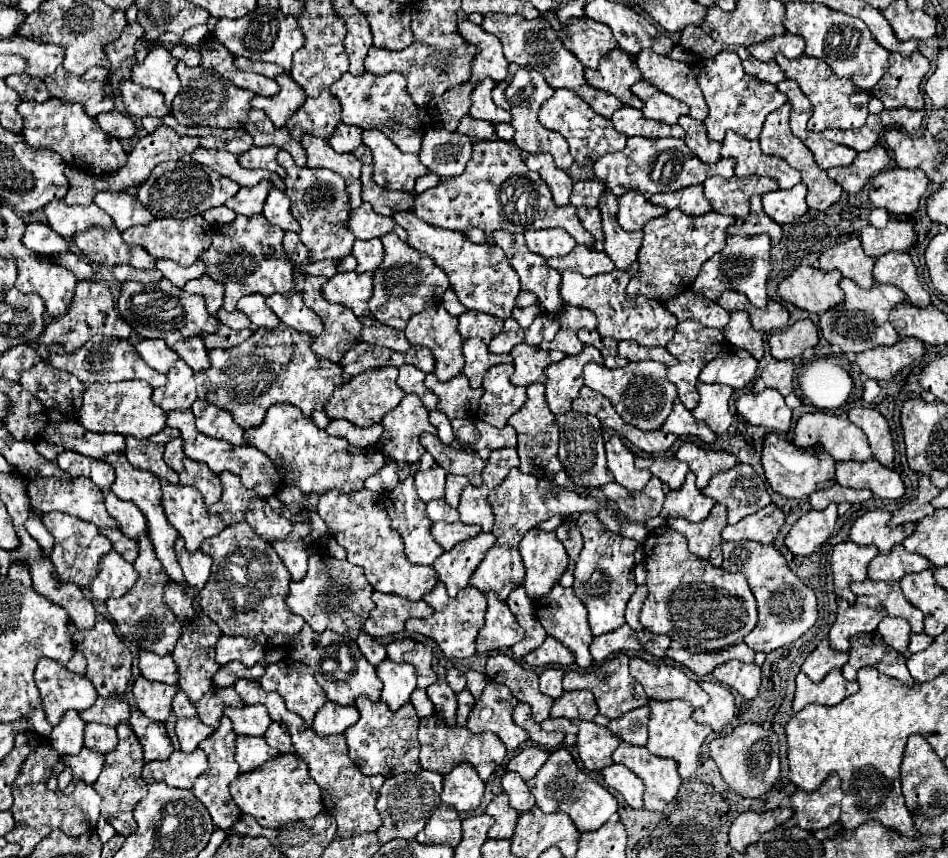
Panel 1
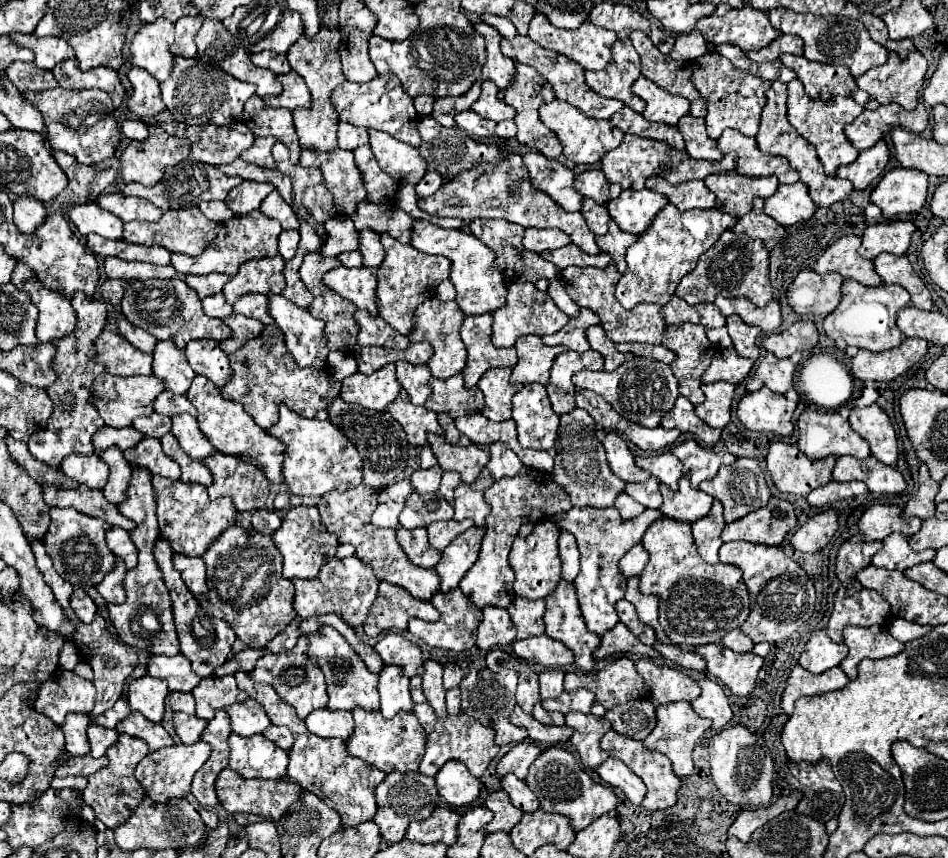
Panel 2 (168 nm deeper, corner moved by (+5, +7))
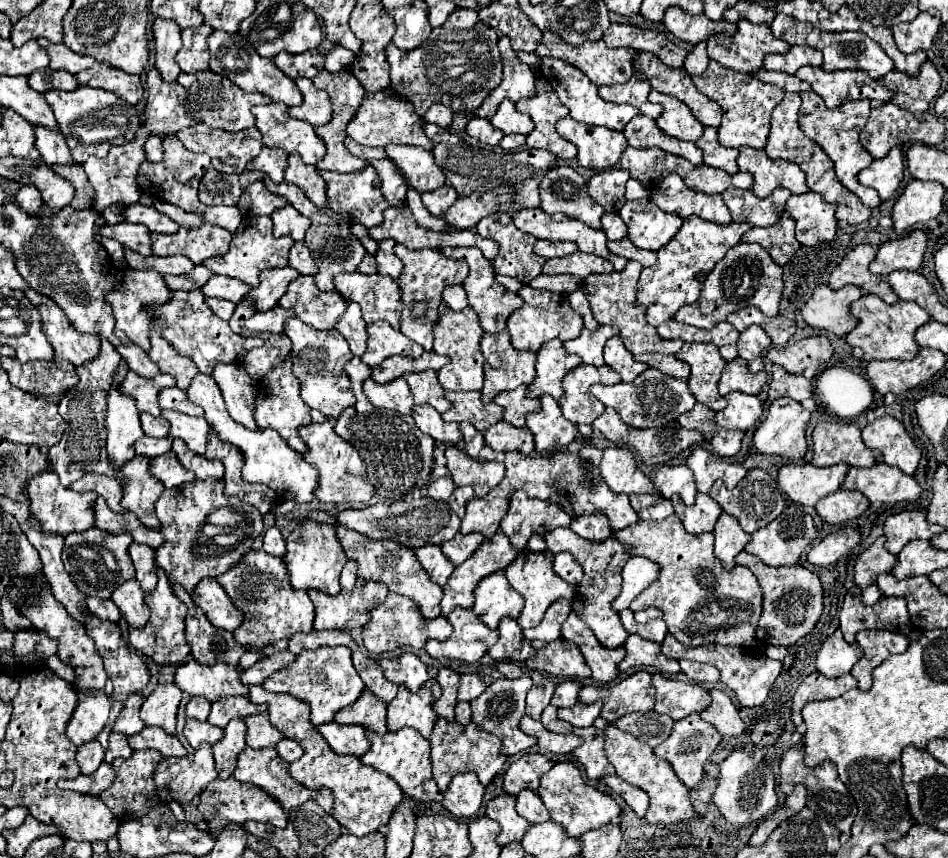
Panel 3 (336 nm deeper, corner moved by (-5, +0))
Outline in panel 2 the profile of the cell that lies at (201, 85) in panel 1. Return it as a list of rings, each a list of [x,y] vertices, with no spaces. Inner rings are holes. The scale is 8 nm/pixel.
[[[176,57],[172,75],[160,83],[162,89],[162,101],[166,103],[168,111],[174,115],[176,121],[182,121],[186,125],[230,125],[238,123],[242,117],[242,107],[246,99],[250,99],[256,93],[256,87],[250,83],[242,83],[222,71],[216,63],[206,63],[198,57],[186,59]]]

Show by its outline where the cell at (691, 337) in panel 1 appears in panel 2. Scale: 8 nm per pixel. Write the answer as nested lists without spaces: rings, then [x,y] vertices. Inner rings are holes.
[[[694,323],[668,325],[662,337],[662,345],[676,353],[674,363],[670,363],[674,377],[678,379],[680,393],[698,405],[704,401],[700,389],[700,377],[708,369],[716,349],[706,337],[706,329]]]

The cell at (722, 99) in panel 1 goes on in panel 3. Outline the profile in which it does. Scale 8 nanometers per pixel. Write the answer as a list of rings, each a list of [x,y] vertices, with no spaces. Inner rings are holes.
[[[710,60],[704,74],[692,76],[692,82],[702,94],[718,102],[722,108],[722,124],[718,128],[718,138],[722,146],[726,148],[740,148],[740,146],[764,148],[766,146],[766,138],[770,132],[770,114],[776,108],[776,104],[784,98],[784,92],[780,88],[776,88],[774,84],[764,84],[750,74],[726,68],[716,60]]]

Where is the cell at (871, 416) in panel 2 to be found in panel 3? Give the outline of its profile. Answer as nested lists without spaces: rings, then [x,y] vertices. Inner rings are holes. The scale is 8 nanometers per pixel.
[[[884,416],[866,424],[866,428],[862,428],[862,440],[868,448],[880,450],[888,466],[896,466],[904,474],[916,472],[922,450],[914,444],[900,420]]]

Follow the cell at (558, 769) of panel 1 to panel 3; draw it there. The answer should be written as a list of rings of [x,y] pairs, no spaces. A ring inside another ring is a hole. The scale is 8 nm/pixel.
[[[560,762],[550,772],[546,772],[540,780],[538,794],[550,812],[550,820],[560,824],[566,830],[566,834],[572,838],[578,838],[588,830],[600,828],[620,816],[620,806],[616,804],[616,800],[610,798],[608,794],[588,786],[584,782],[580,770],[570,762]]]

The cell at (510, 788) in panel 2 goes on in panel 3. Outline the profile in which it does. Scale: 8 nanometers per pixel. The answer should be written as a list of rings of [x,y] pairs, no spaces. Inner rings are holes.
[[[522,790],[518,794],[518,802],[516,802],[516,812],[526,818],[530,824],[540,824],[550,820],[548,818],[548,810],[542,802],[542,798],[538,796],[538,792],[532,790]]]

